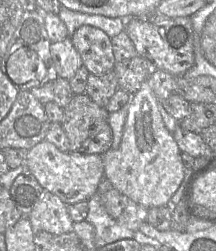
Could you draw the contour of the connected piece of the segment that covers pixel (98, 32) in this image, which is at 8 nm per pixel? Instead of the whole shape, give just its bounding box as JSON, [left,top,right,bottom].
[71,26,116,75]

